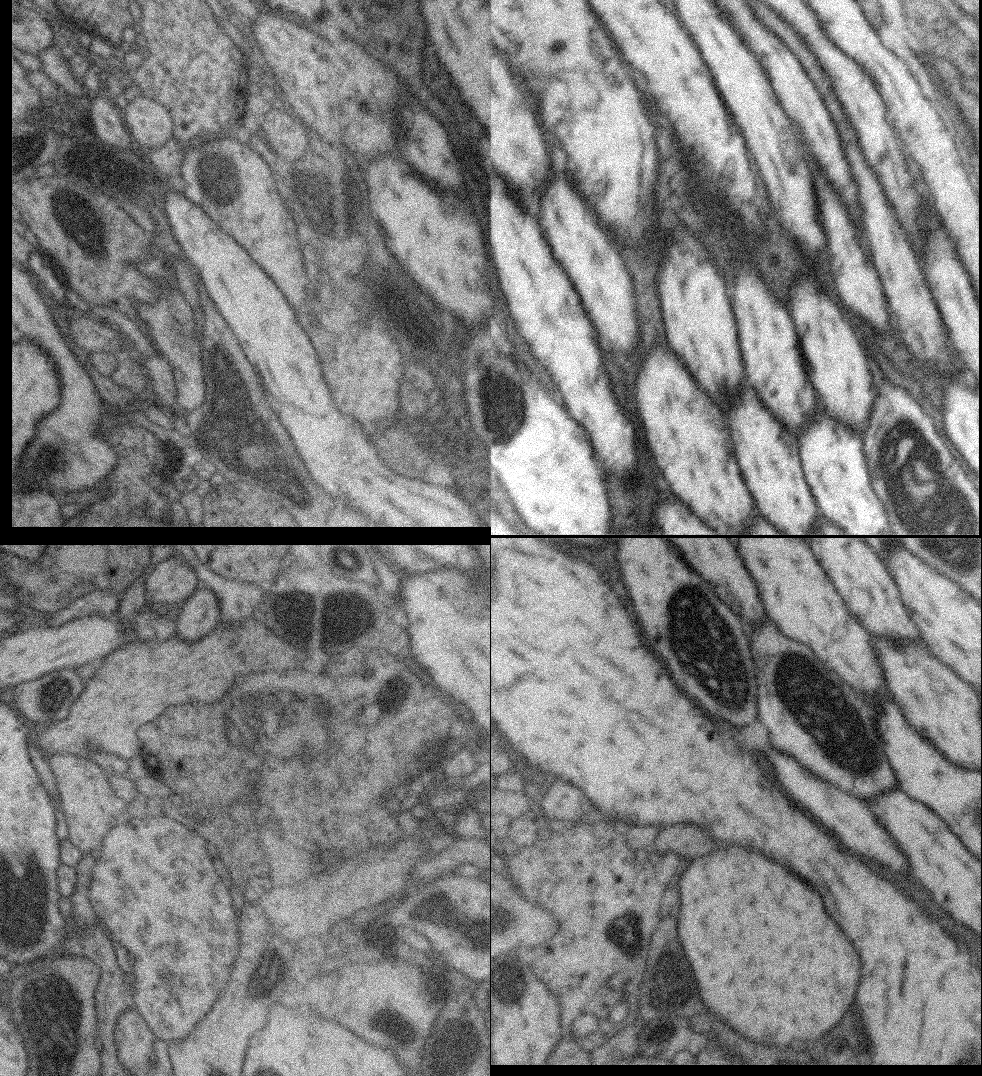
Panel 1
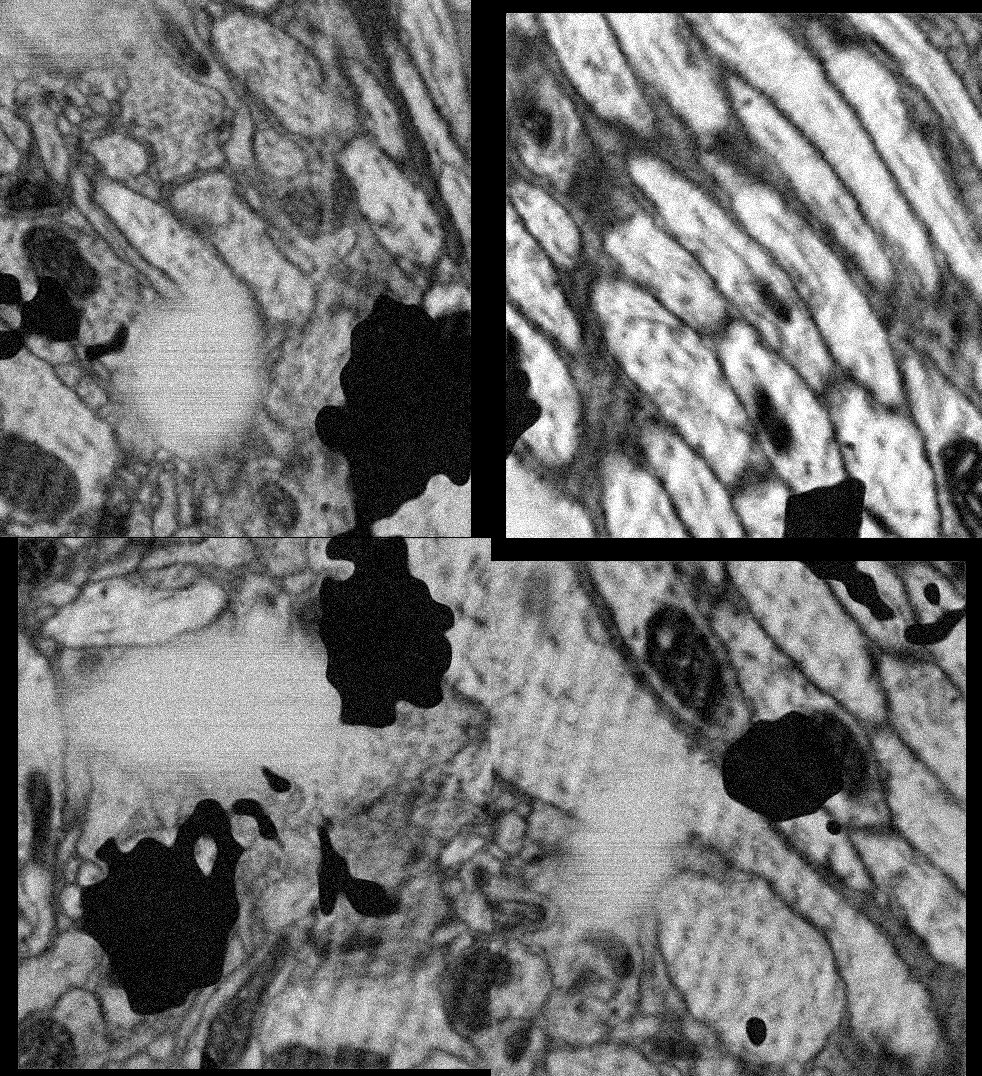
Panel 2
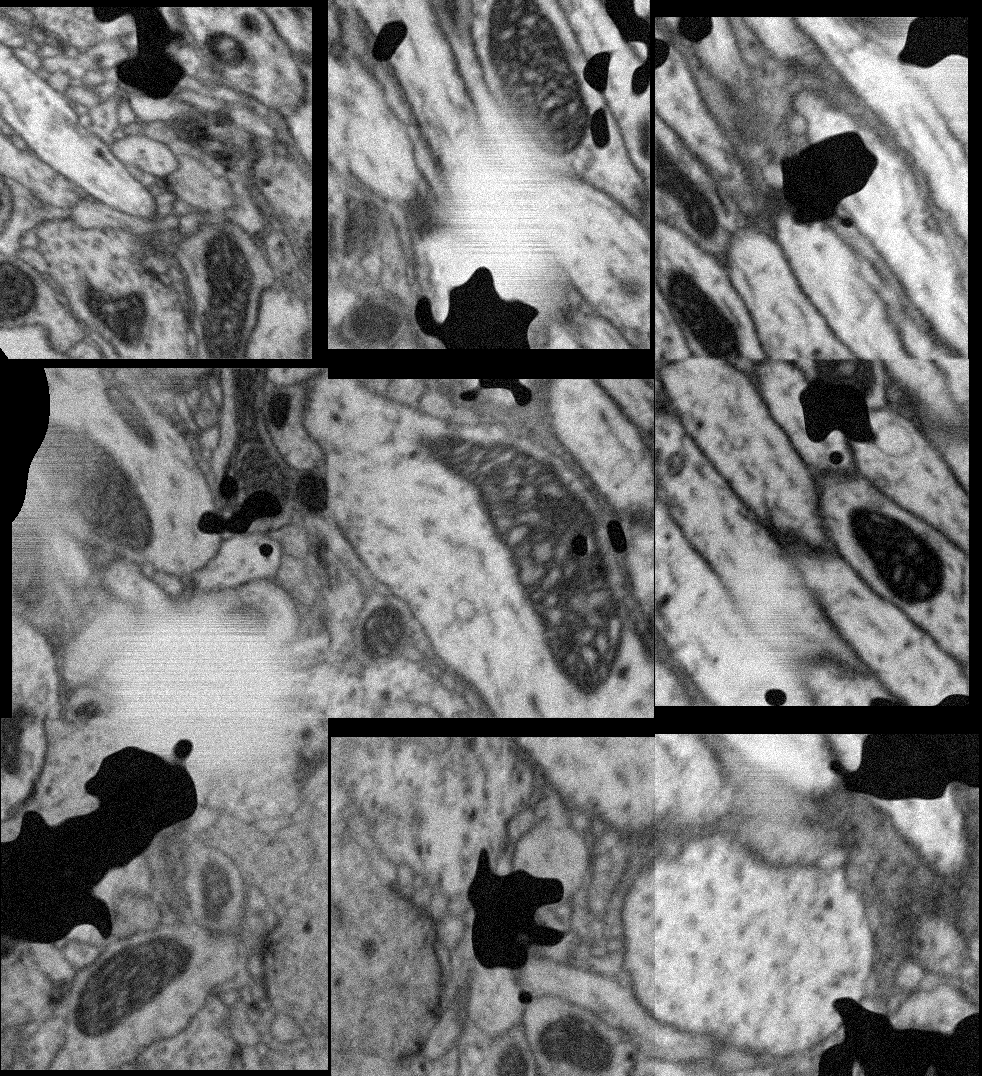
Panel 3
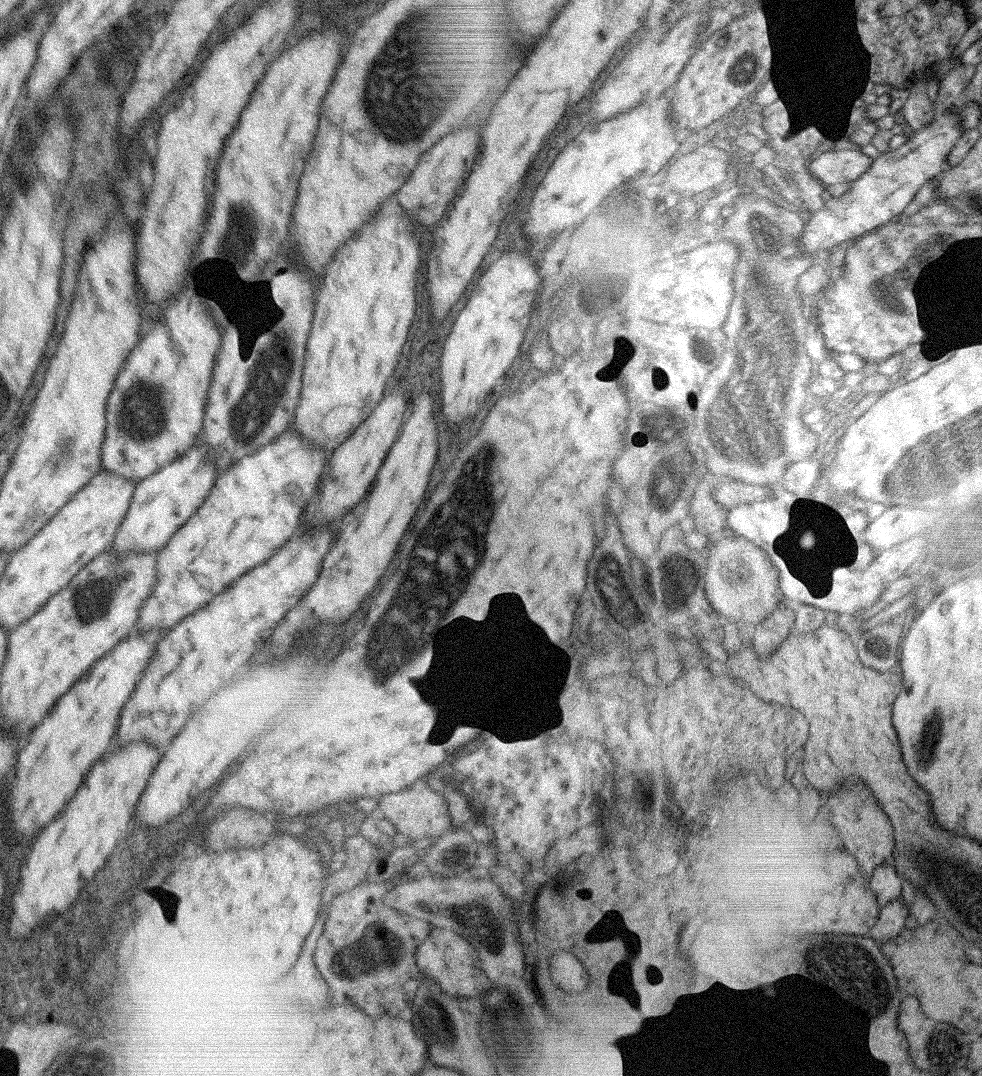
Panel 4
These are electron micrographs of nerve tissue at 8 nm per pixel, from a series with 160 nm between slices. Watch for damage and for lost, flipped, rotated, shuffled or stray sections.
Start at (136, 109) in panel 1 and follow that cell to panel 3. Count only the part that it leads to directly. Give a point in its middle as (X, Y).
(154, 158)

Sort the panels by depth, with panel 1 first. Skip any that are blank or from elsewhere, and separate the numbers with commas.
1, 2, 4, 3

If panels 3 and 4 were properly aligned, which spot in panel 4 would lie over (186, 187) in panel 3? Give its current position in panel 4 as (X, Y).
(798, 193)

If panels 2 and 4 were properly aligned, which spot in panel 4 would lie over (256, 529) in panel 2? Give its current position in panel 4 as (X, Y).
(704, 473)

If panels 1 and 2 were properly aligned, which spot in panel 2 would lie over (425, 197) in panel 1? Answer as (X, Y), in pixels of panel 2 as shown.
(405, 204)

